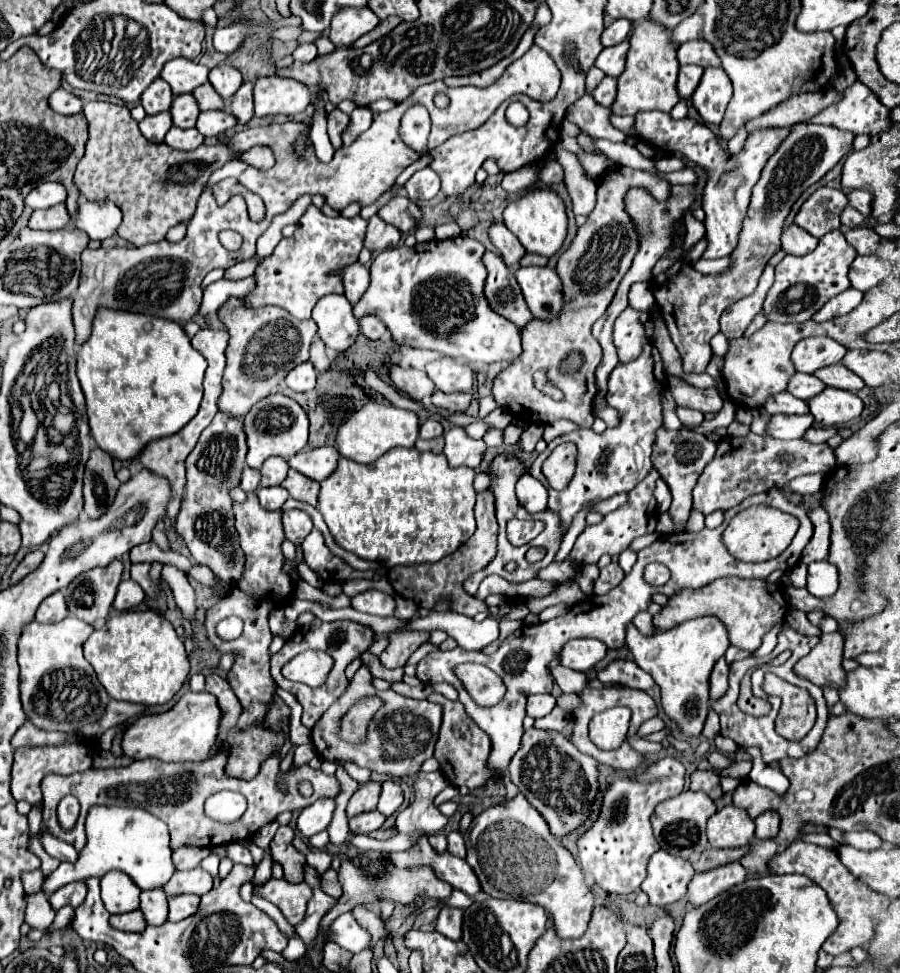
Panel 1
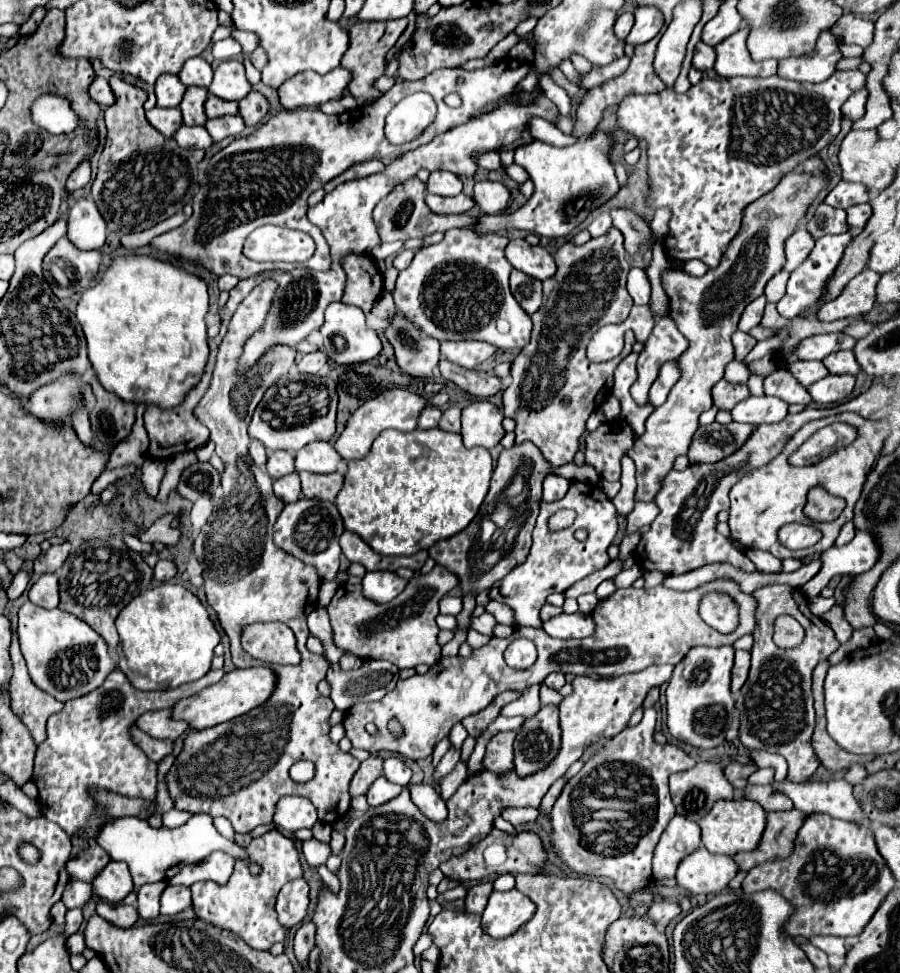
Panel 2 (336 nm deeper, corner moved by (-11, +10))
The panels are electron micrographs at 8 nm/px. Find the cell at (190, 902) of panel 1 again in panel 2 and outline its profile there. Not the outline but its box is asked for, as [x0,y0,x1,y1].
[160,886,192,916]

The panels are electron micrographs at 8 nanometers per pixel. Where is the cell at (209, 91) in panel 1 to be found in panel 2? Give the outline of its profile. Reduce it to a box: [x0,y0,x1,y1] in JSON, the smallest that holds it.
[206,96,238,118]

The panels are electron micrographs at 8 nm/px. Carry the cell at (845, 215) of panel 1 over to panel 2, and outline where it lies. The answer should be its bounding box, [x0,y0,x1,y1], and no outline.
[846,202,872,228]

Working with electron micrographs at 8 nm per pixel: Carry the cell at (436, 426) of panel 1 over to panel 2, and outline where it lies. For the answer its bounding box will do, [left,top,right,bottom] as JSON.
[418,406,442,430]

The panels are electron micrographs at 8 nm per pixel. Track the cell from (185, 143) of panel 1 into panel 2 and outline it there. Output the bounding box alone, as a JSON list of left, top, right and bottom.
[174,124,212,150]

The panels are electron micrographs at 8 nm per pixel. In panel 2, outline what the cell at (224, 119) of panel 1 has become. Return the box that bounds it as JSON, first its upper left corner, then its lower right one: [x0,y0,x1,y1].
[206,116,244,142]

